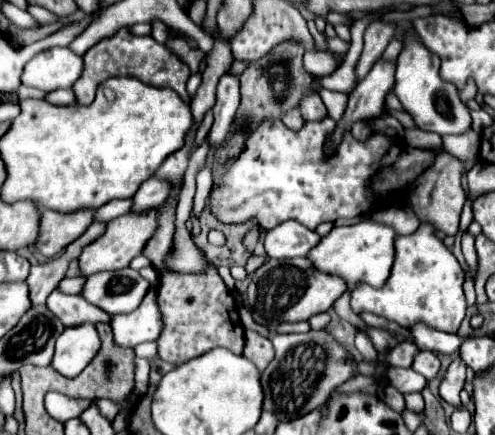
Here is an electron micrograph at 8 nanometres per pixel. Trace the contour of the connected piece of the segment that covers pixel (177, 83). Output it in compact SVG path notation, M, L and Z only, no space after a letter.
M120 29L114 37L100 41L84 55L84 75L74 83L74 93L80 105L90 105L94 101L94 93L98 85L110 77L116 75L132 75L148 85L158 87L172 87L182 99L190 101L190 95L186 93L186 81L190 77L190 69L186 63L182 63L174 53L170 53L164 45L156 43L150 35L136 37L130 35L128 29Z

